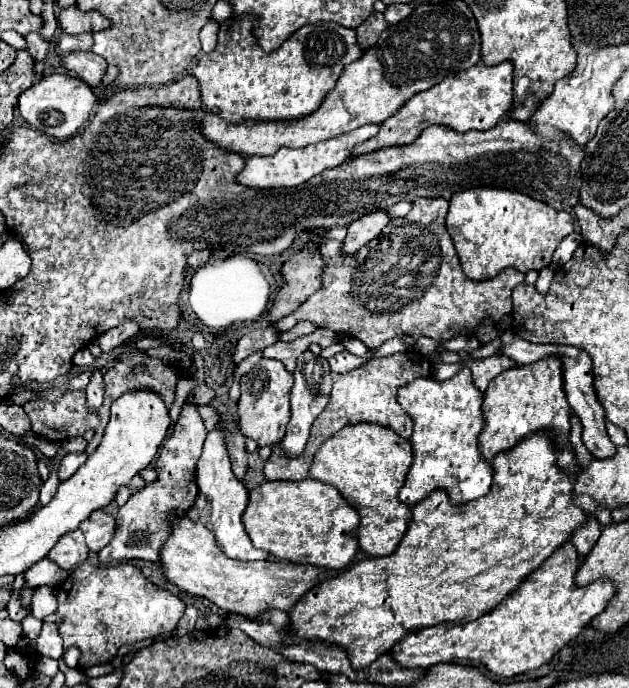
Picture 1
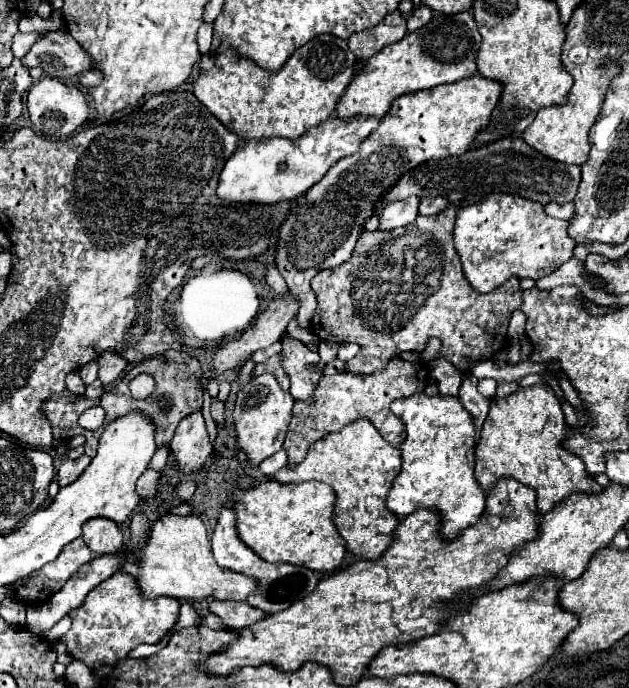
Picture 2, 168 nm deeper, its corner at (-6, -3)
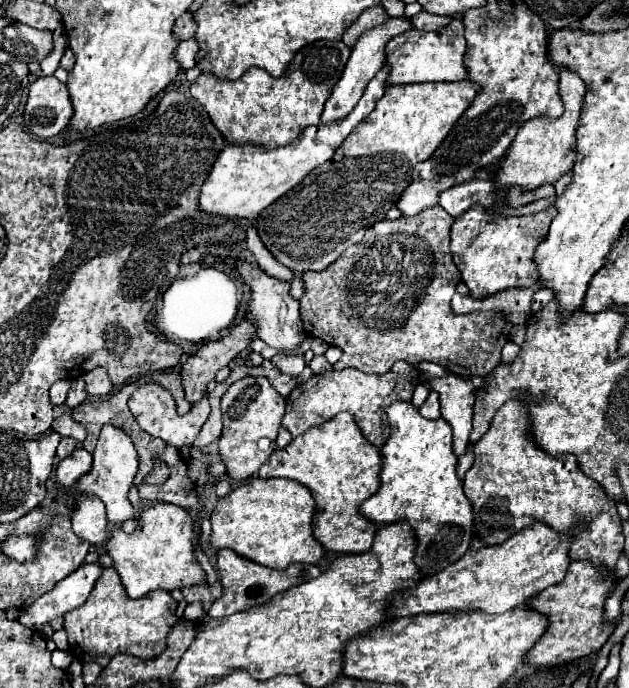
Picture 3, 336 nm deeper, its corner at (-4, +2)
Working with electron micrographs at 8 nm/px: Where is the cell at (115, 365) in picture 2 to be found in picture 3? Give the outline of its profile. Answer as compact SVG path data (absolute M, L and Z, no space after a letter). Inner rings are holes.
M96 366L92 372L86 372L84 380L86 380L86 390L90 396L106 396L114 388L114 384L110 382L108 370L104 370L102 366Z

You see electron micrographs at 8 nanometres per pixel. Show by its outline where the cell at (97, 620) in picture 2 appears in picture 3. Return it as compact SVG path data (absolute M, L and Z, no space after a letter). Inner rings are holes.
M106 568L96 580L88 600L80 608L64 614L70 654L80 662L98 662L100 666L106 666L114 654L154 658L166 648L166 634L170 626L178 622L176 608L178 602L166 590L156 590L154 594L146 594L146 598L132 600L124 590L118 572Z

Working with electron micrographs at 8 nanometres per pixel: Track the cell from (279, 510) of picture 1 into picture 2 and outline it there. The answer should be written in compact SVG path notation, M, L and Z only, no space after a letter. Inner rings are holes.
M262 481L244 491L242 499L236 501L236 531L242 543L264 561L304 565L320 573L330 573L342 565L346 555L344 539L336 533L332 523L334 503L336 495L332 495L332 489L318 481L286 485Z

